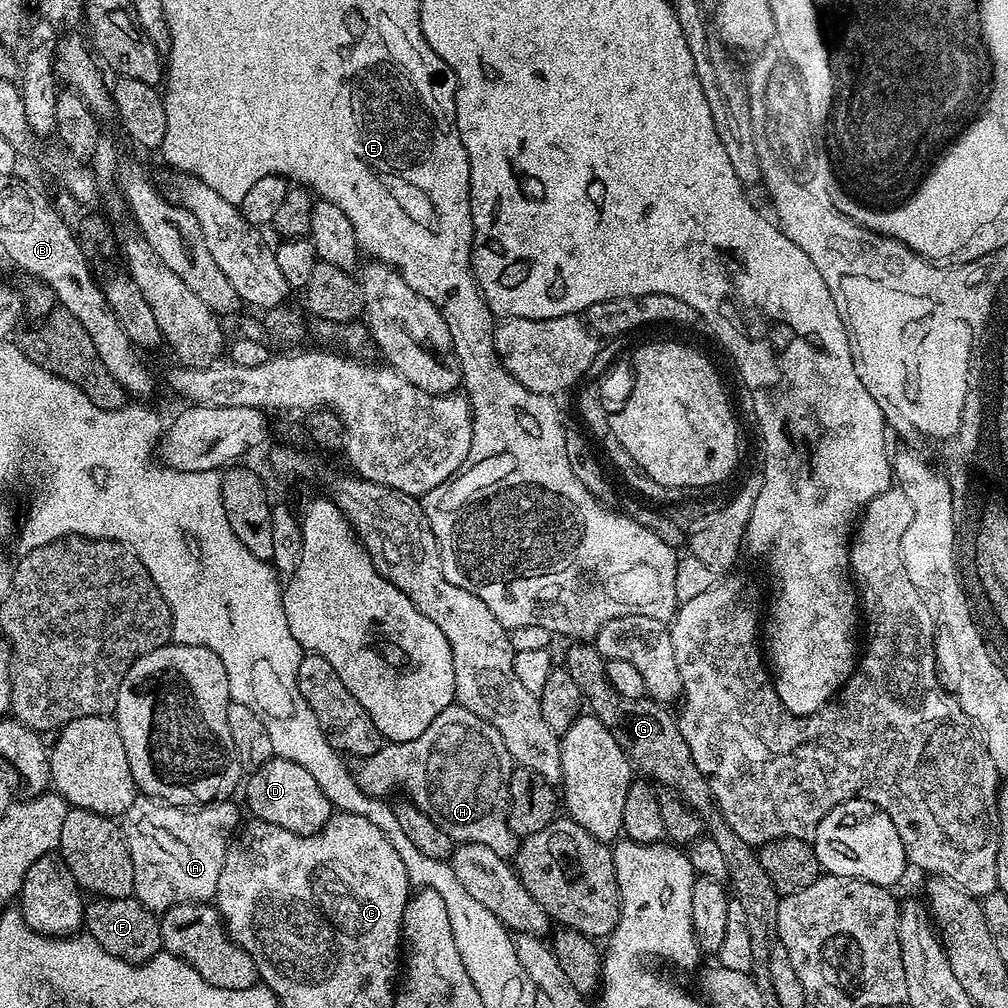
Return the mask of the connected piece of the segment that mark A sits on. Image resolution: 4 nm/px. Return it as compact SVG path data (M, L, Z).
M138 798L124 811L122 831L130 850L130 862L134 862L134 895L151 912L162 914L175 904L203 904L215 897L226 850L241 823L240 812L232 803L231 799L226 799L191 808L179 808L162 800Z

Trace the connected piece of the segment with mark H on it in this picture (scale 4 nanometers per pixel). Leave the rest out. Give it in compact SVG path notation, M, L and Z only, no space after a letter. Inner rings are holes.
M453 702L418 738L410 742L388 742L374 754L357 759L354 764L356 785L367 796L388 798L395 788L401 788L419 812L425 812L456 844L485 844L494 854L505 858L516 855L518 837L508 824L508 789L512 783L514 761L502 734L478 714Z

